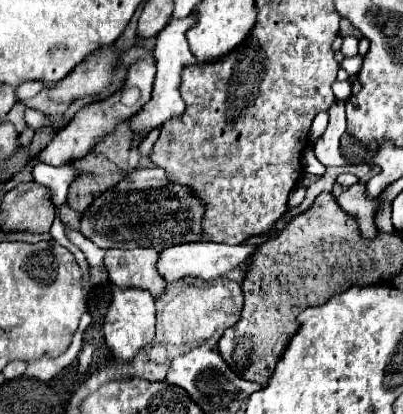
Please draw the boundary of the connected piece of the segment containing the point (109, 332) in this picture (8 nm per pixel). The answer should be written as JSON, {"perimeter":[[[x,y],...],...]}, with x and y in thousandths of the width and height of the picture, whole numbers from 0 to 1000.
{"perimeter":[[[280,693],[280,727],[275,727],[275,742],[261,761],[256,804],[261,804],[261,824],[266,824],[280,862],[290,872],[325,877],[330,862],[355,838],[380,829],[380,819],[385,819],[385,727],[380,727],[375,708],[355,703],[355,698],[290,698],[290,693]]]}

